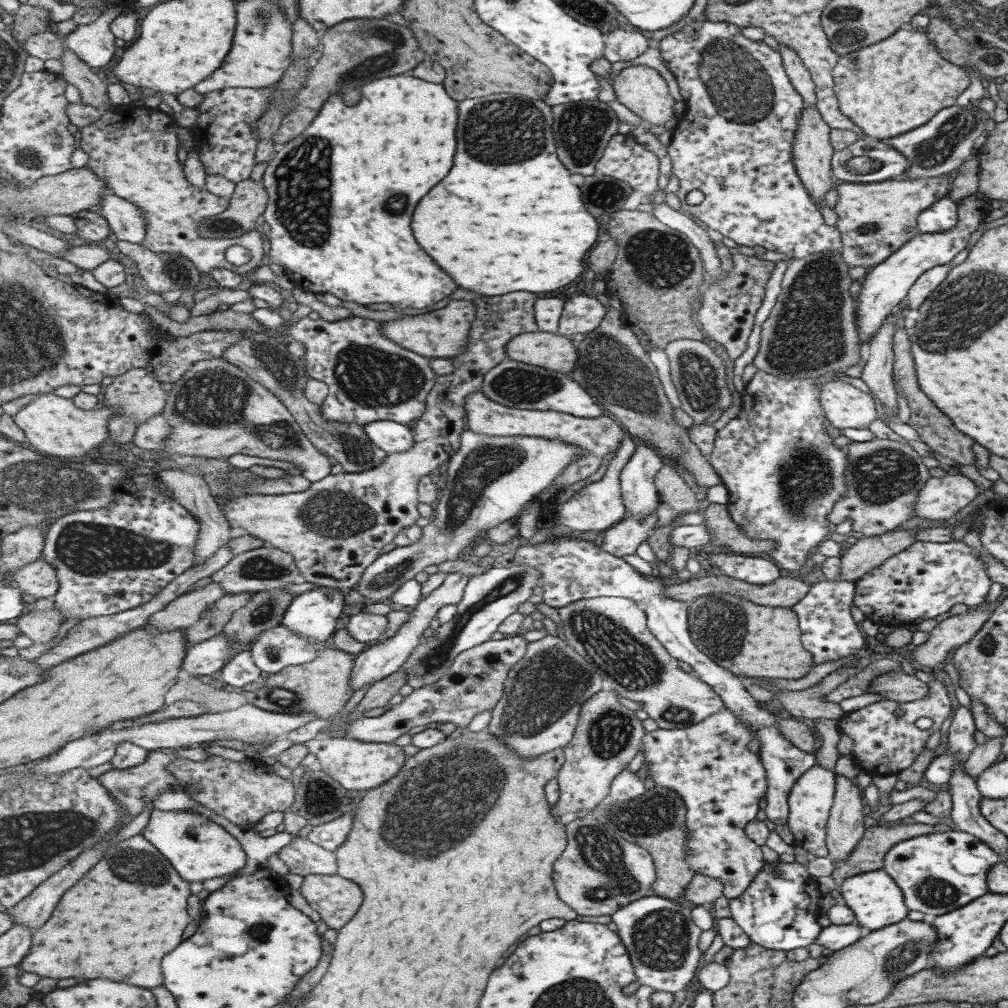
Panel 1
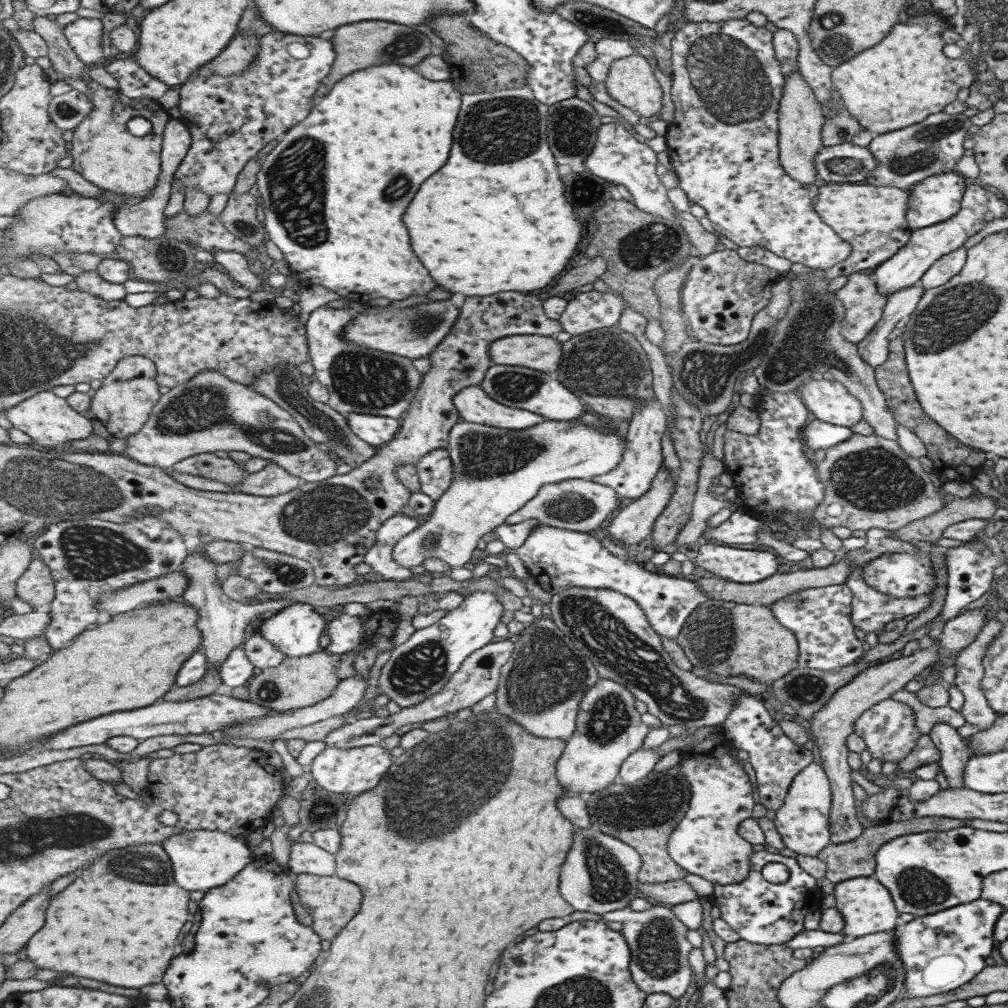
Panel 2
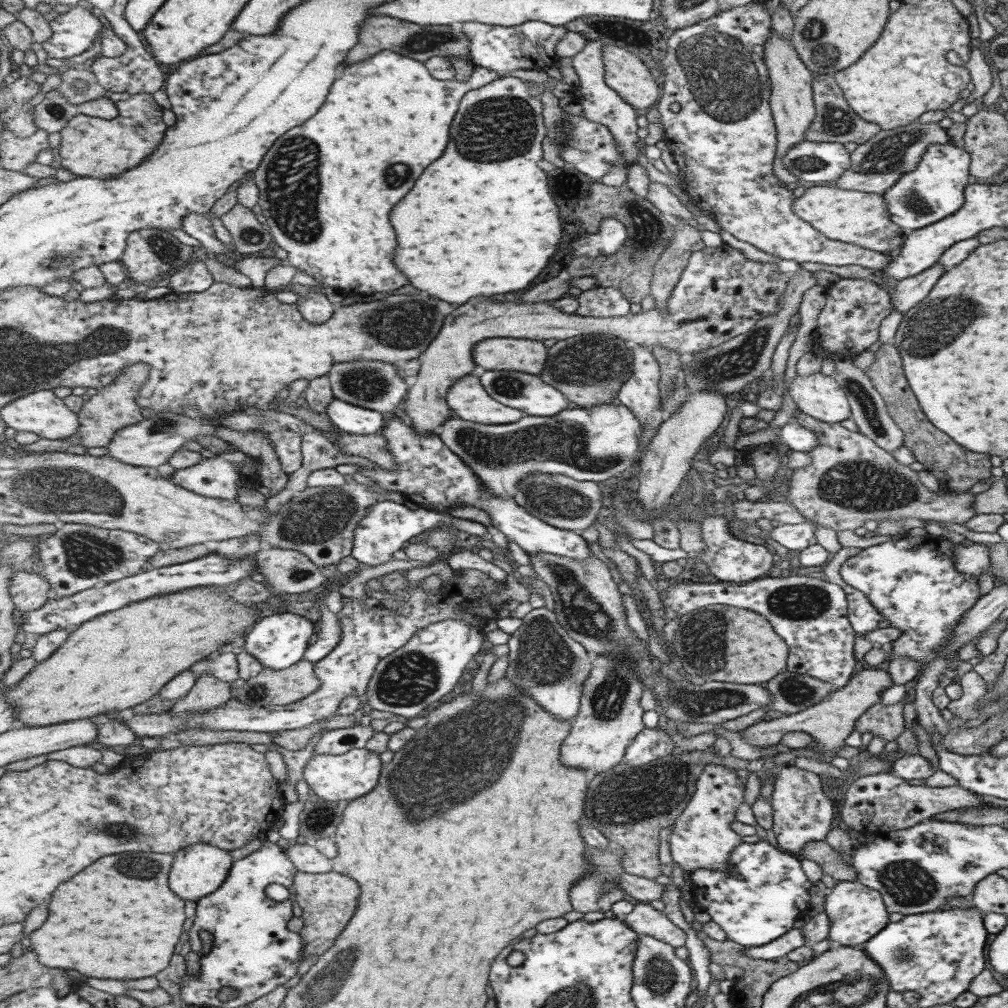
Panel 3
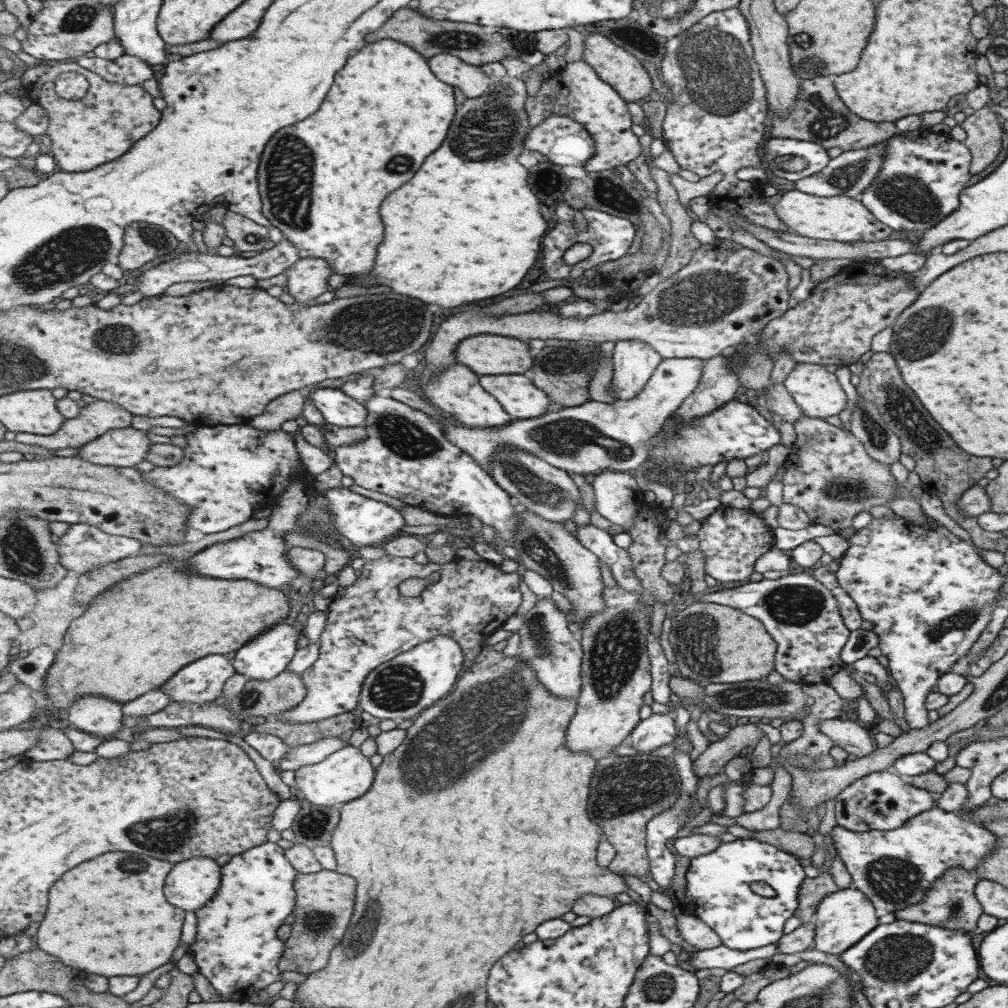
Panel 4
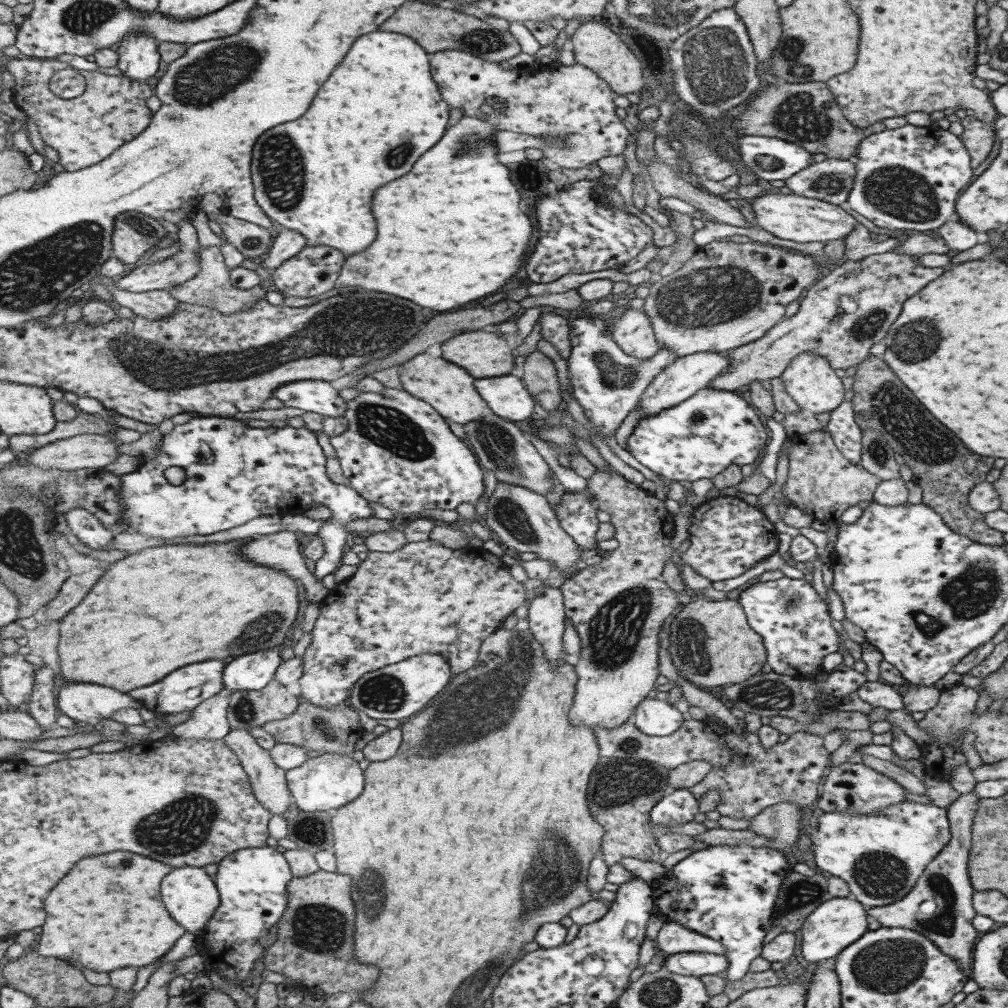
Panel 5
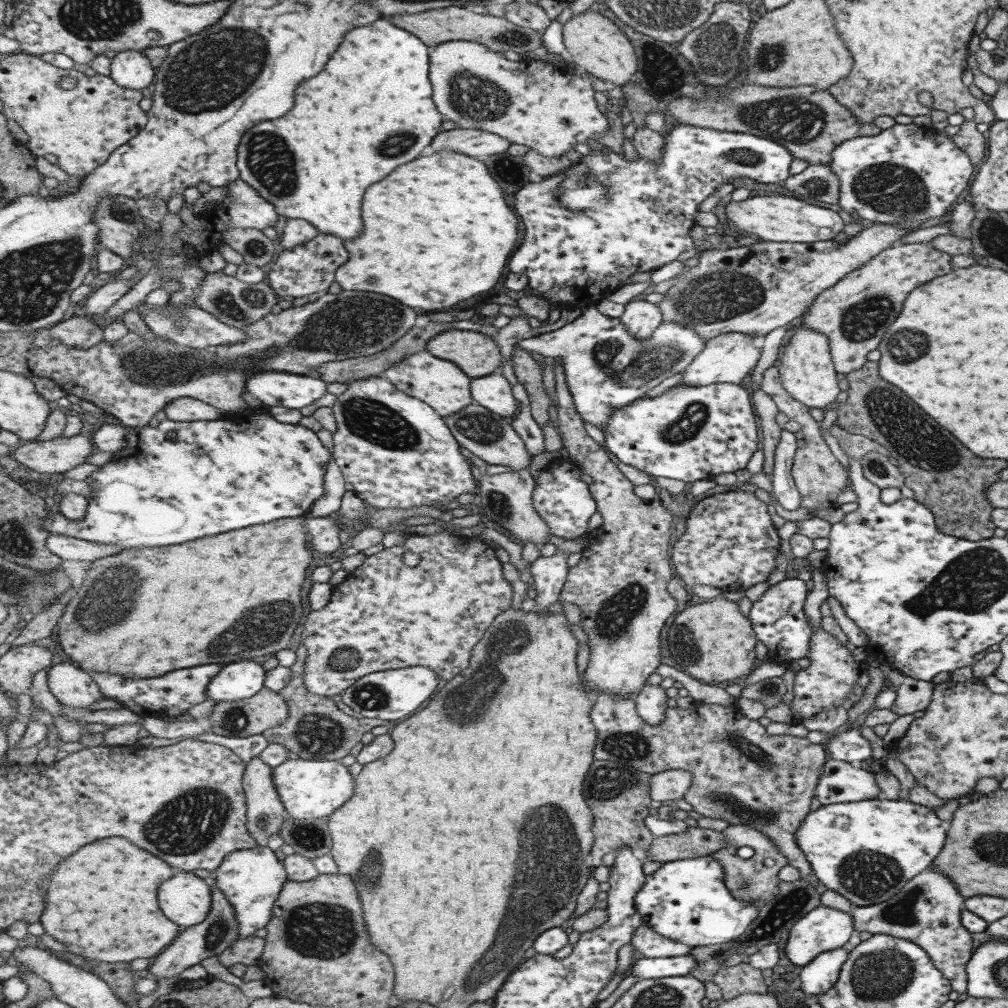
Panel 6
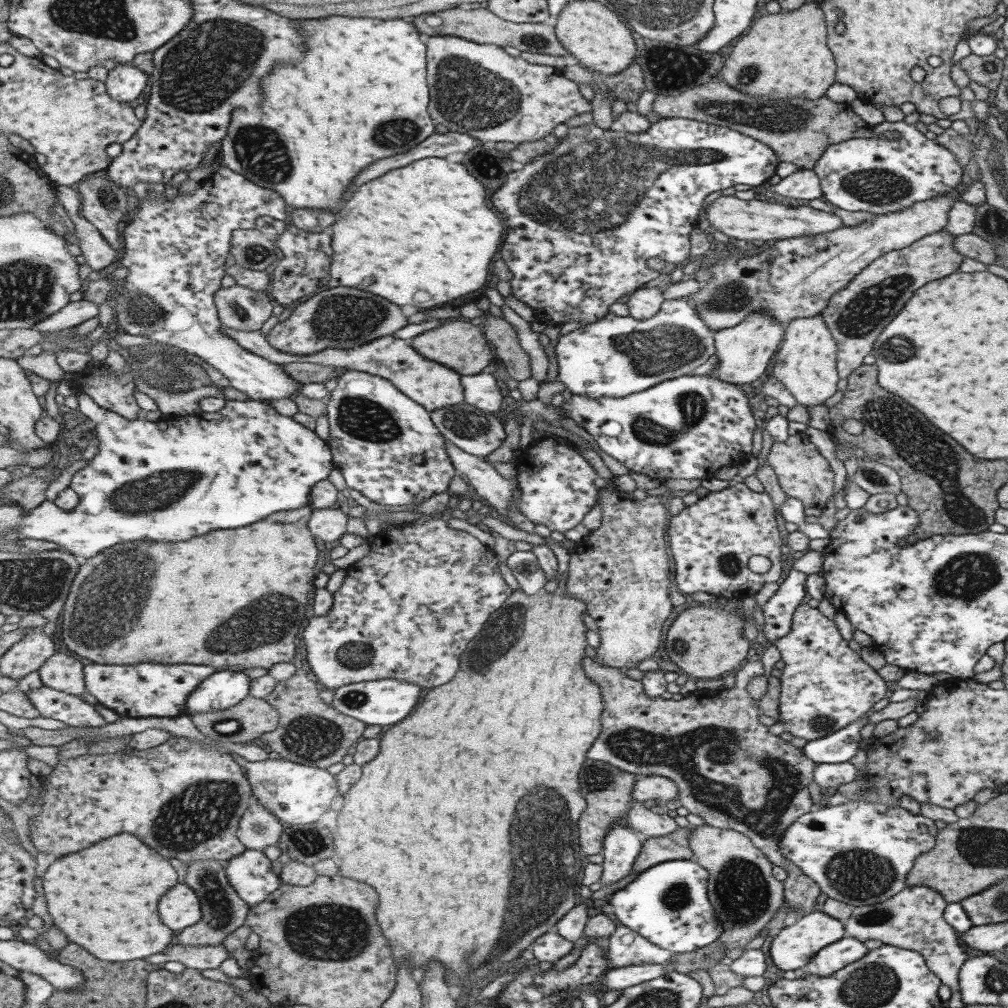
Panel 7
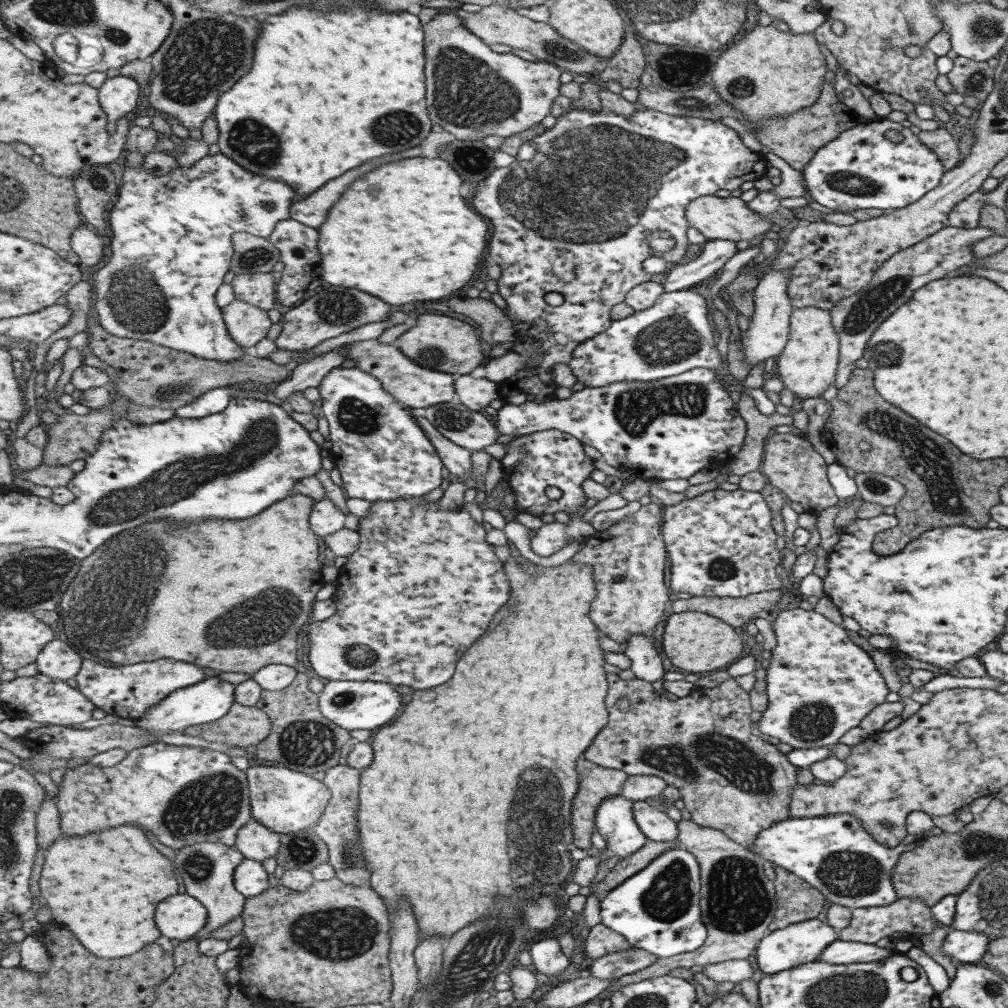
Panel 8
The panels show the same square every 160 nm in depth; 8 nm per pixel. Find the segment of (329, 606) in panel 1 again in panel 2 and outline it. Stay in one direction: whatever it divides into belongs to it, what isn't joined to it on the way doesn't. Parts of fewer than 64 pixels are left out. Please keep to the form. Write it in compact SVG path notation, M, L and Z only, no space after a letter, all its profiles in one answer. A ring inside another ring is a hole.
M296 602L273 613L258 628L258 634L270 640L289 657L301 657L322 650L321 636L327 634L328 622L313 609L313 604Z

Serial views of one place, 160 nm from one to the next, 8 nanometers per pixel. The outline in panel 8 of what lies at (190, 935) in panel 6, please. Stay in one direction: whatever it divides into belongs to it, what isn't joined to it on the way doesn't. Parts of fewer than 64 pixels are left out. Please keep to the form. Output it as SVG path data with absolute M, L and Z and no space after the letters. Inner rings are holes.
M198 842L185 846L177 852L175 864L178 874L182 877L186 894L197 898L206 906L210 916L207 927L195 937L199 941L209 938L217 928L227 926L231 920L243 916L247 897L235 889L234 874L236 868L246 859L246 856L236 847L222 842Z

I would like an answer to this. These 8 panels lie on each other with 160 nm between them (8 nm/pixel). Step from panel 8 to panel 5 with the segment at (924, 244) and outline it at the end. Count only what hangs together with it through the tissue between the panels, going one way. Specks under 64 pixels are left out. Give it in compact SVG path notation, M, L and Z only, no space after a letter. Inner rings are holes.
M887 251L864 256L856 261L845 260L844 263L829 268L815 281L815 284L803 292L798 301L798 311L789 319L780 319L761 338L730 349L728 351L730 363L727 370L711 380L707 387L731 392L742 384L745 386L754 380L777 378L783 372L786 364L789 364L793 357L801 353L811 353L823 357L832 369L842 368L845 370L851 366L857 366L870 355L871 346L884 338L885 333L900 313L903 301L907 300L909 296L919 293L928 282L935 280L945 271L942 268L921 266L916 260L918 260L918 255Z

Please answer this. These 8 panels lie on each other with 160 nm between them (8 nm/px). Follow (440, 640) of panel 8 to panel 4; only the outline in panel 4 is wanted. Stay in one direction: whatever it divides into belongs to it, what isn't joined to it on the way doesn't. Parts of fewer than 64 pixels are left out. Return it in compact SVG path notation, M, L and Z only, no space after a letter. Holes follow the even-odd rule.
M385 555L377 560L368 560L361 567L360 575L351 585L344 587L341 596L335 596L328 605L327 626L320 638L320 655L311 668L302 673L302 679L307 684L307 696L301 704L293 710L282 714L275 714L268 720L289 721L290 723L317 722L330 719L343 713L355 710L361 702L363 682L380 664L389 662L404 652L433 640L440 634L453 636L466 653L466 662L477 660L482 651L485 640L501 629L521 606L523 594L519 582L523 576L512 572L502 572L498 565L489 561L467 560L465 558L453 559L451 562L441 564L428 561L419 564L413 558L395 557ZM433 572L440 574L438 581L429 583L421 594L416 597L403 596L399 592L399 584L409 578L429 578Z

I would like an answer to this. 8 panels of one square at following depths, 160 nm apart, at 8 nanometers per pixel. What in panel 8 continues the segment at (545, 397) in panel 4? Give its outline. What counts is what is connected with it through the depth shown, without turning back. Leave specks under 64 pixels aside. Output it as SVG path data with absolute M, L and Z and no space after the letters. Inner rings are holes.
M457 376L457 400L473 411L489 410L489 404L495 398L500 398L500 392L499 382L489 380L487 377Z

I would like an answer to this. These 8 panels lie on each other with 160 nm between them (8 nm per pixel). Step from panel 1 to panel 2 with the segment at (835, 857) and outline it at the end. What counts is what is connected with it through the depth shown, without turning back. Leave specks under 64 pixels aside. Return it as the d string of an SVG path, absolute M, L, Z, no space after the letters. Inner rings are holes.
M938 637L933 640L933 645L920 651L915 651L909 656L897 659L884 660L879 664L865 664L865 668L858 672L847 684L837 690L825 706L820 706L810 718L809 730L813 734L814 746L819 754L819 764L823 767L831 791L830 811L828 814L828 831L831 844L848 843L857 838L863 830L865 822L860 819L858 807L855 807L855 798L851 791L850 769L846 763L847 747L846 738L854 732L854 720L868 708L879 701L888 700L891 695L902 690L907 681L920 677L938 661Z

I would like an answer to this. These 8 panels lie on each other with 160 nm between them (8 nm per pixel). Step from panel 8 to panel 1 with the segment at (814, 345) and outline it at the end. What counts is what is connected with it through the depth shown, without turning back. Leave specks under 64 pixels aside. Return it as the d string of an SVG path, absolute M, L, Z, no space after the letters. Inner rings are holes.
M823 380L818 388L818 404L831 431L867 429L873 420L877 420L871 397L843 381Z

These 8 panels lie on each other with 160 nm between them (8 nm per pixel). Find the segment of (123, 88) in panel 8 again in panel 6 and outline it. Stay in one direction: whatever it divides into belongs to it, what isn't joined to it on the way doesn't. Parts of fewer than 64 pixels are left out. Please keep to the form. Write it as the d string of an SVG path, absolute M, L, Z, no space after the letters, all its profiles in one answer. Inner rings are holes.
M125 50L112 58L111 77L123 88L143 90L151 86L158 76L158 70L144 51Z

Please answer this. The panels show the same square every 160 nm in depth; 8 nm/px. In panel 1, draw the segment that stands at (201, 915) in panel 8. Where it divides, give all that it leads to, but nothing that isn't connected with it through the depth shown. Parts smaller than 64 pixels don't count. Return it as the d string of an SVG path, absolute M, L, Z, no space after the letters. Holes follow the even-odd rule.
M189 809L153 810L142 834L171 861L179 874L190 882L207 882L211 878L231 876L248 865L247 851L235 836L203 814Z

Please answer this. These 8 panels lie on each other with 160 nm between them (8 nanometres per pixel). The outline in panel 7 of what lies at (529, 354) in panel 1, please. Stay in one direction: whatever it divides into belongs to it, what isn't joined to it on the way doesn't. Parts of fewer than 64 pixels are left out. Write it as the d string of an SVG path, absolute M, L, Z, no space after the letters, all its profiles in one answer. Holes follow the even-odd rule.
M464 320L461 322L447 322L443 326L433 327L413 337L411 345L425 358L440 362L462 376L471 376L487 371L487 366L493 362L492 346L486 337L485 327L475 325Z

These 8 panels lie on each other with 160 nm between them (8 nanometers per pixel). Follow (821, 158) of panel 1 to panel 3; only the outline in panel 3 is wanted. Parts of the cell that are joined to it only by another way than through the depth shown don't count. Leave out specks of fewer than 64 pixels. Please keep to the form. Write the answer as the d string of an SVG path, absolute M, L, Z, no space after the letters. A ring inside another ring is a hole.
M773 29L769 30L768 37L763 43L763 65L767 66L769 75L769 108L776 130L776 151L772 161L774 175L785 183L793 182L796 178L780 163L780 158L787 150L804 140L804 132L810 126L815 114L812 99L812 76L809 70L799 60L796 50L790 39L777 36Z

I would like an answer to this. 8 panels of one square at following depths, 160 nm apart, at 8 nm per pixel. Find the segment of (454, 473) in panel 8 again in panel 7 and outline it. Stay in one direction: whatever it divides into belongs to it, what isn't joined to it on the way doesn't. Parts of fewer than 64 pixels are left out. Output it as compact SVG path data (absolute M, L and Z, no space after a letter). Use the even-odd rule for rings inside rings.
M450 442L450 454L459 475L469 479L479 496L489 502L494 513L506 516L513 494L517 490L521 491L519 476L505 480L489 461L465 452L453 442Z

